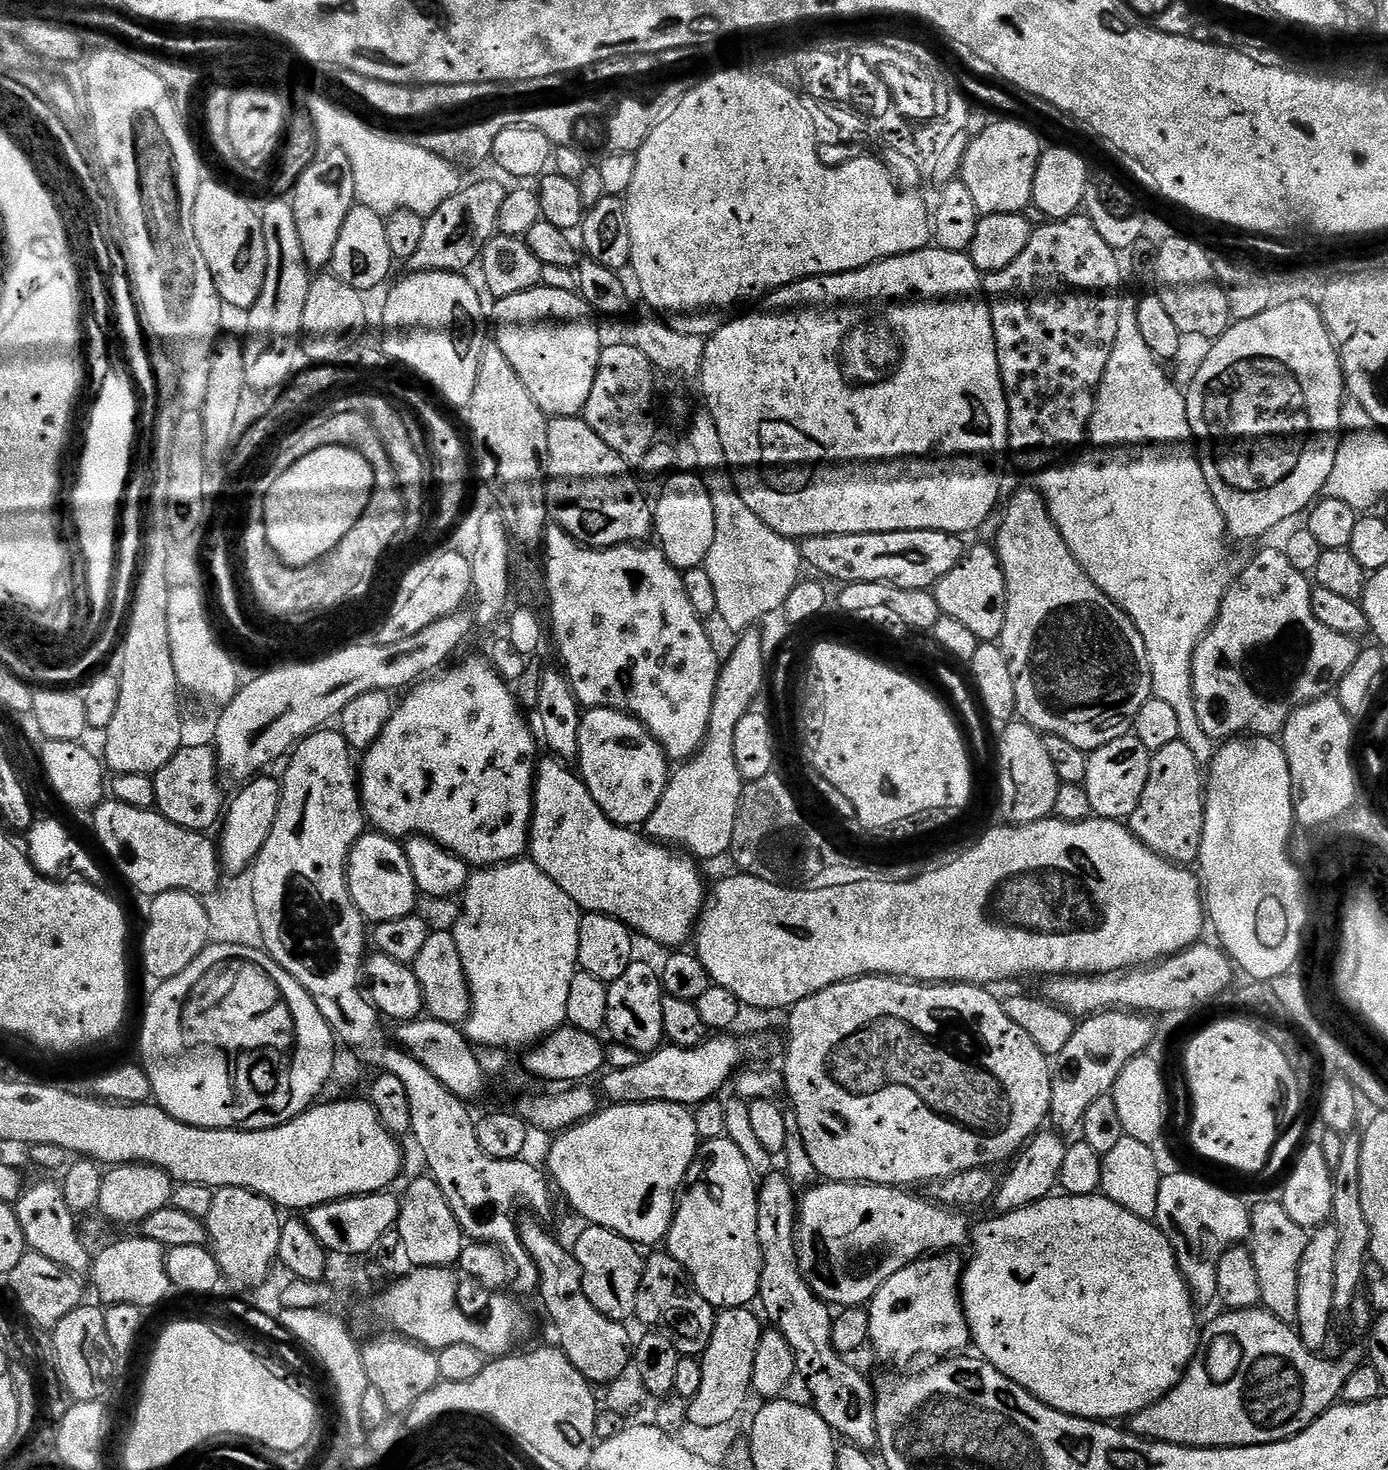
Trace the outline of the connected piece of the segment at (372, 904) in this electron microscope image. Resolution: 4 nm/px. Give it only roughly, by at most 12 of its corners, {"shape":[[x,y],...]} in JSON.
{"shape":[[365,831],[350,850],[350,898],[377,925],[417,911],[399,839]]}

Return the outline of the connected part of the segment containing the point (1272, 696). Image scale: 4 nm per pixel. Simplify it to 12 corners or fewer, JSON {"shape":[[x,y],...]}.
{"shape":[[1264,548],[1198,642],[1213,742],[1279,737],[1361,645],[1314,618],[1305,573]]}

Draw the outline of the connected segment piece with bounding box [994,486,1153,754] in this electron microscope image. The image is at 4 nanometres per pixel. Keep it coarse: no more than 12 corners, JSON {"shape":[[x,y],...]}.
{"shape":[[1035,487],[1003,505],[1016,716],[1087,754],[1153,699]]}

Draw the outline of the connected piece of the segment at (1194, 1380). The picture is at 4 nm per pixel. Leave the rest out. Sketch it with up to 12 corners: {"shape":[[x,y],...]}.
{"shape":[[1263,1307],[1203,1325],[1178,1386],[1131,1417],[1144,1440],[1289,1440],[1341,1399],[1341,1360]]}

